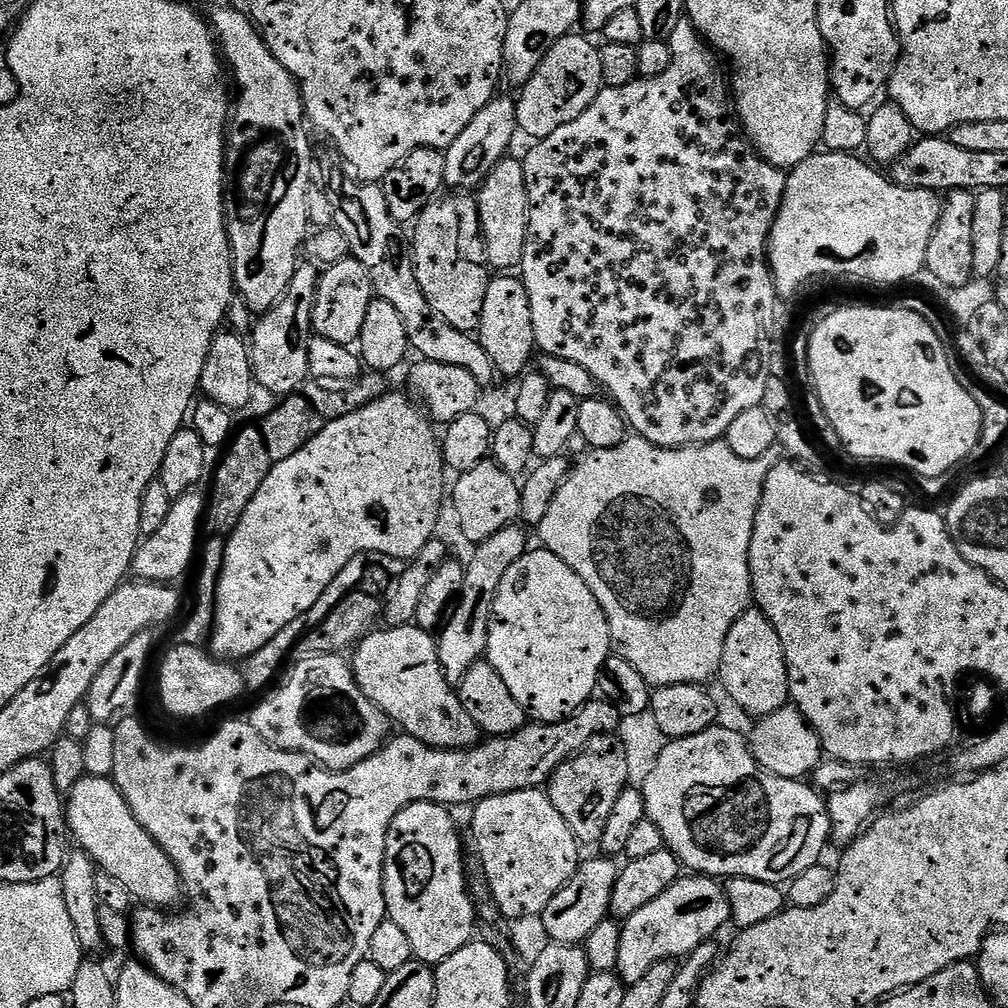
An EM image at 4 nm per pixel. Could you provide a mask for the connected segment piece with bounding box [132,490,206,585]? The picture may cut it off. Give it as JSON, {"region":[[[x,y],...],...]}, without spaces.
{"region":[[[193,490],[182,494],[173,500],[172,509],[166,518],[166,526],[158,529],[158,534],[147,537],[136,549],[136,556],[132,560],[132,572],[135,579],[149,584],[167,585],[169,582],[176,582],[179,576],[184,576],[188,572],[188,567],[192,564],[192,559],[197,559],[198,542],[200,536],[200,520],[206,516],[206,496],[200,490]]]}

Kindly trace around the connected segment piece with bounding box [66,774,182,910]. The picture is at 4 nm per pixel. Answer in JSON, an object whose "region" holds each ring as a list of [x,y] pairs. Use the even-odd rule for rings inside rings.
{"region":[[[85,774],[74,785],[66,796],[66,823],[71,839],[80,843],[77,845],[96,862],[99,871],[118,878],[130,890],[133,901],[157,910],[181,903],[182,885],[174,862],[134,818],[126,798],[109,777]]]}

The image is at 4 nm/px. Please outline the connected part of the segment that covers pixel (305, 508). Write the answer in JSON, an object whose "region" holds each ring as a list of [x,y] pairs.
{"region":[[[390,390],[385,396],[371,400],[366,406],[362,406],[342,418],[327,421],[324,429],[318,434],[314,434],[314,438],[310,438],[310,442],[306,442],[306,446],[302,446],[302,450],[298,450],[298,454],[290,454],[290,458],[273,463],[270,474],[266,474],[266,482],[262,482],[262,486],[258,486],[258,494],[254,494],[254,498],[250,498],[250,506],[246,506],[246,514],[242,514],[238,526],[232,529],[226,540],[224,565],[220,571],[220,580],[216,584],[214,627],[210,632],[213,648],[211,651],[217,657],[240,662],[254,655],[256,651],[262,650],[278,634],[280,628],[294,622],[294,618],[298,618],[299,615],[309,615],[316,608],[318,598],[322,598],[326,586],[330,586],[330,582],[334,582],[335,576],[355,555],[377,552],[380,556],[393,556],[396,560],[411,562],[422,548],[437,535],[436,523],[440,520],[440,507],[443,504],[445,507],[446,504],[444,449],[438,439],[438,432],[435,432],[437,429],[434,427],[433,421],[417,407],[411,396],[403,391],[400,391],[401,393],[396,391],[400,390]]]}

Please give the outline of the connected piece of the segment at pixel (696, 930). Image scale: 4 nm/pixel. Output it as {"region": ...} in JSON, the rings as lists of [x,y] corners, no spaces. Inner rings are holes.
{"region":[[[688,874],[670,885],[664,893],[623,921],[622,943],[618,950],[615,973],[631,986],[642,982],[646,974],[663,960],[679,961],[692,953],[699,944],[711,941],[712,935],[732,920],[728,893],[710,876]]]}

